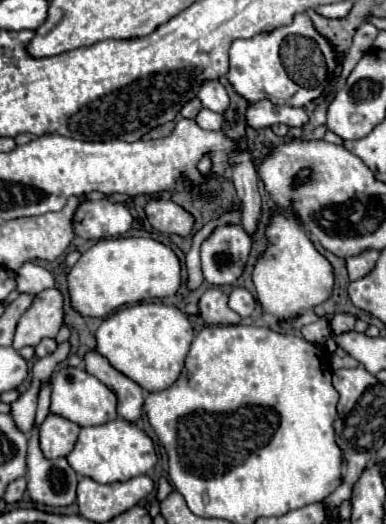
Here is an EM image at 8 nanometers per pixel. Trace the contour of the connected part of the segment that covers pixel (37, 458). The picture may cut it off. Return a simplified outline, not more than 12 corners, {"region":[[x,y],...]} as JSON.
{"region":[[50,386],[38,396],[28,432],[28,492],[34,502],[68,506],[78,474],[66,458],[40,450],[38,428],[50,414]]}

